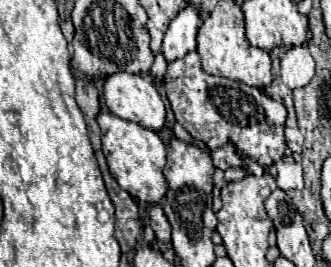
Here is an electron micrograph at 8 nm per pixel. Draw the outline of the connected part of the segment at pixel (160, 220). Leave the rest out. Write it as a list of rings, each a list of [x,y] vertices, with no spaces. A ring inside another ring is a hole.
[[[152,206],[148,210],[148,216],[150,216],[150,226],[152,226],[158,242],[170,242],[170,224],[168,224],[168,218],[166,218],[162,206]]]

